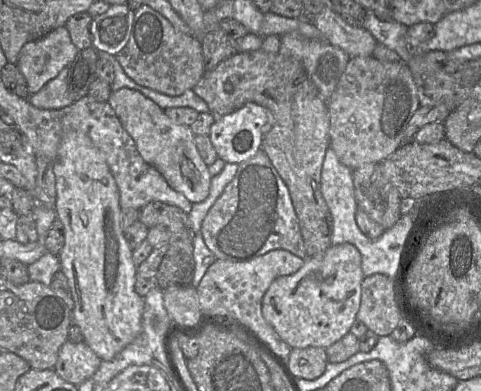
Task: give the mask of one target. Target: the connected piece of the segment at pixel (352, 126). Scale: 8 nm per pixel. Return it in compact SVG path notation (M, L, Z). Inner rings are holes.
M373 56L352 57L327 107L330 147L342 164L355 170L369 163L381 163L405 142L405 129L419 108L419 98L407 64L383 62Z

